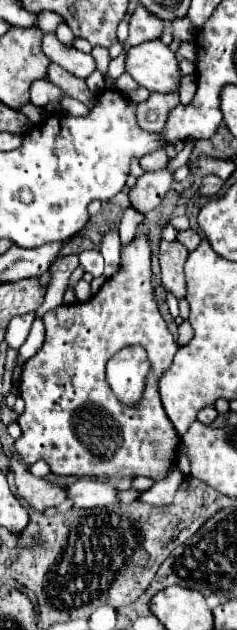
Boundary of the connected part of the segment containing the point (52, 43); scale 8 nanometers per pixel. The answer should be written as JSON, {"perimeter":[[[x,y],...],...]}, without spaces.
{"perimeter":[[[46,33],[44,35],[42,51],[50,61],[58,63],[62,69],[74,73],[76,77],[86,79],[96,69],[96,63],[92,59],[92,55],[82,53],[76,47],[68,47],[68,45],[60,43],[56,33]]]}

